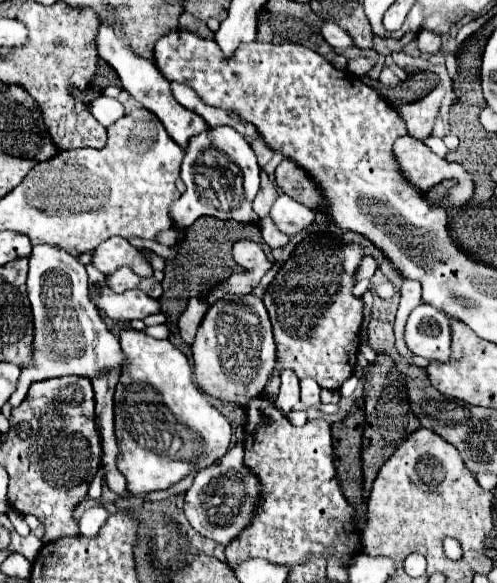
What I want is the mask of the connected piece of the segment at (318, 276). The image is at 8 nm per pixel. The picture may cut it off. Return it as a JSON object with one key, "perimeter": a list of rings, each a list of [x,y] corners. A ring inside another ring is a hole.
{"perimeter":[[[308,234],[290,258],[282,264],[276,278],[264,292],[264,304],[272,320],[276,340],[276,366],[268,380],[280,376],[284,370],[292,370],[300,380],[314,378],[322,389],[339,390],[352,376],[356,368],[356,354],[360,346],[360,326],[364,302],[352,294],[356,286],[356,270],[364,258],[364,248],[354,242],[342,242],[338,238]]]}

